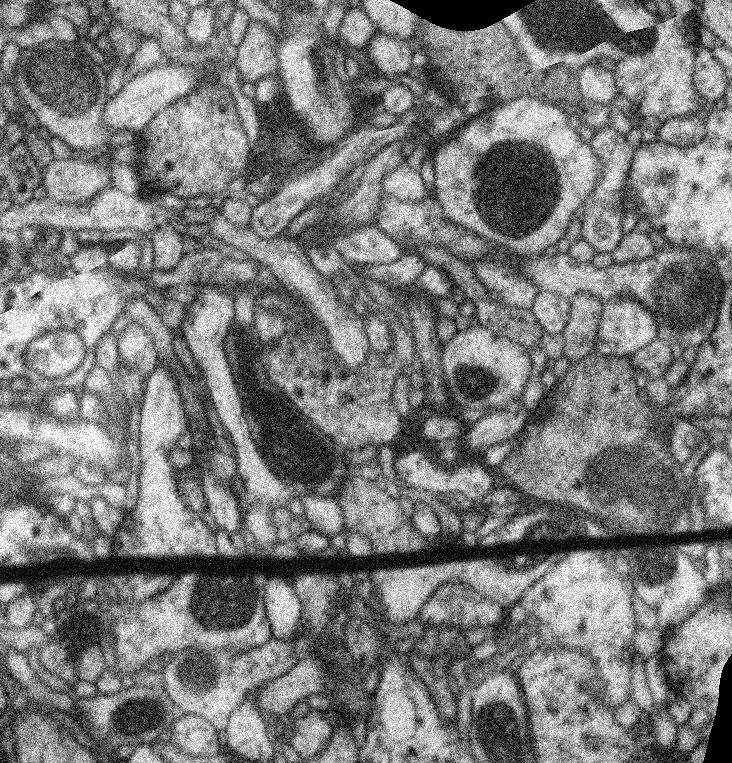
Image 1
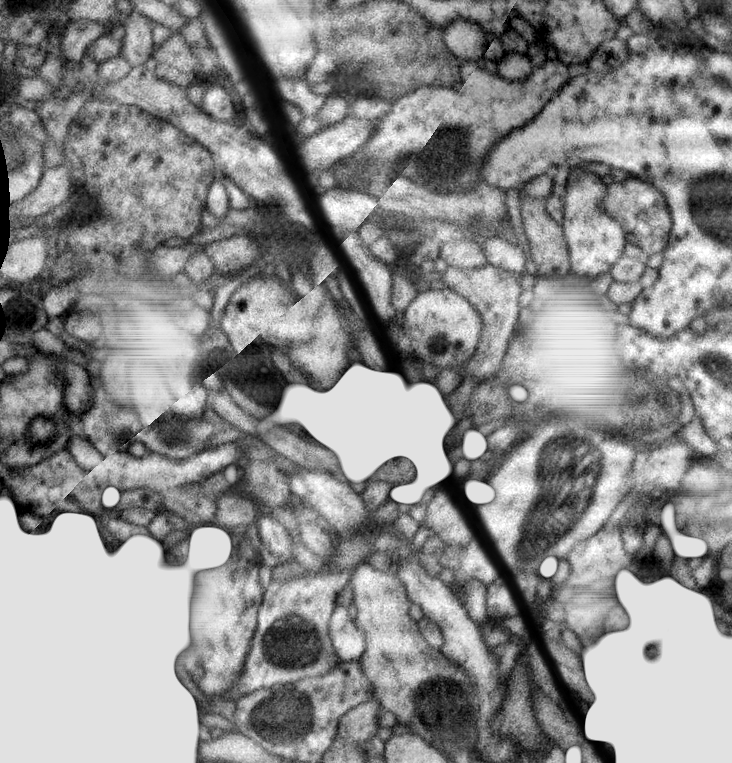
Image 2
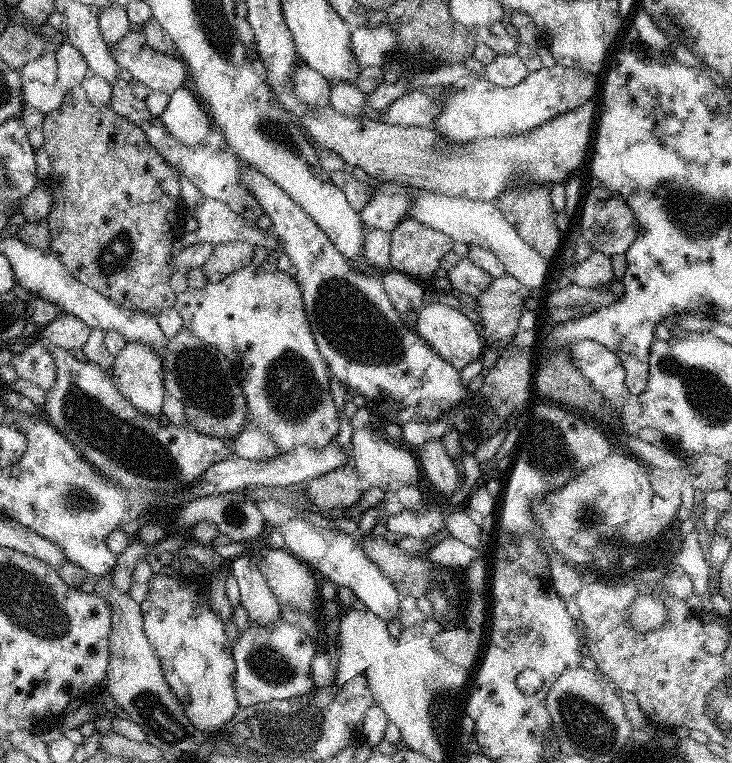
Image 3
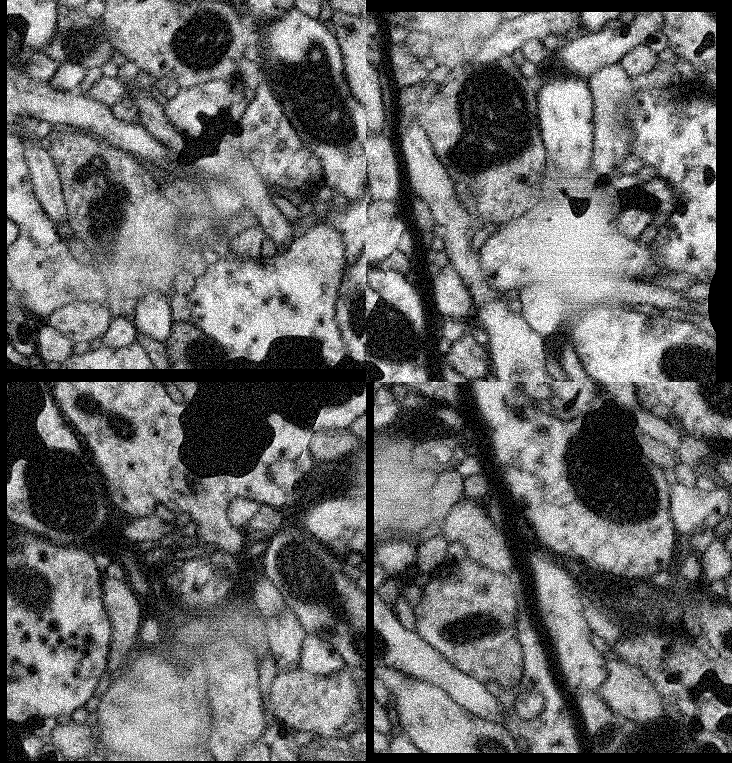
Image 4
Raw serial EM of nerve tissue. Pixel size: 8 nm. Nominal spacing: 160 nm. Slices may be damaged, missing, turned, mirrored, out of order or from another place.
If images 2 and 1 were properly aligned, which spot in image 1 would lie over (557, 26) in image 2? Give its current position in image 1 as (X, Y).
(652, 90)

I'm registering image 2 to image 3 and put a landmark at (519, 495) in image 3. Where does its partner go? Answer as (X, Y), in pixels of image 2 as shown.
(542, 490)

